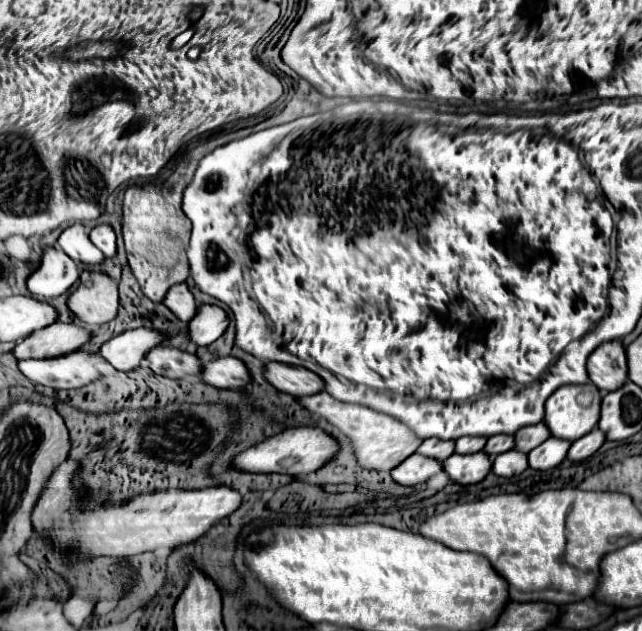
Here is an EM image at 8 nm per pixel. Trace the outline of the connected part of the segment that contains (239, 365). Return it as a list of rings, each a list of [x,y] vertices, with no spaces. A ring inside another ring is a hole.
[[[219,358],[203,366],[201,380],[217,388],[241,388],[249,384],[249,368],[239,358]]]

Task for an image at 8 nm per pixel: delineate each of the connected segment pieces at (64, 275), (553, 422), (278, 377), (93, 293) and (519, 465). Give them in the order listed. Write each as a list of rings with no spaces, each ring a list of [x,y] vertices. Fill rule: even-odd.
[[[49,246],[45,248],[39,268],[29,276],[27,288],[39,300],[47,300],[67,292],[77,282],[77,278],[77,264],[67,254],[63,254],[63,250]]]
[[[593,382],[587,384],[569,384],[555,390],[547,404],[545,404],[545,424],[549,426],[551,434],[563,440],[575,442],[577,438],[589,434],[599,422],[599,410],[601,410],[601,394],[593,386]],[[581,392],[593,392],[595,400],[589,408],[583,408],[577,404],[577,394]]]
[[[269,362],[265,364],[265,378],[281,392],[287,392],[295,398],[303,398],[309,394],[319,394],[325,390],[323,378],[307,368],[297,368],[289,364]]]
[[[85,270],[79,288],[69,296],[69,308],[85,324],[105,324],[117,316],[117,284],[105,272]]]
[[[519,450],[503,452],[503,454],[495,456],[495,460],[493,460],[493,472],[495,472],[497,476],[505,476],[505,478],[517,476],[517,474],[525,472],[527,468],[529,468],[529,464],[527,464],[527,454],[519,452]]]

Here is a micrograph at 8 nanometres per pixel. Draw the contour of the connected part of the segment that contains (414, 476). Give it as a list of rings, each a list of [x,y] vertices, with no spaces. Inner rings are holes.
[[[413,454],[403,464],[393,468],[391,476],[395,482],[403,486],[417,486],[417,484],[425,484],[431,476],[439,474],[441,470],[443,470],[443,462],[437,462],[435,458],[425,458],[421,454]]]

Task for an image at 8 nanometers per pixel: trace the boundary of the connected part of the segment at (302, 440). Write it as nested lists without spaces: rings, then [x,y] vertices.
[[[289,428],[245,452],[241,452],[235,458],[235,466],[247,472],[279,472],[279,474],[309,474],[319,468],[323,468],[327,462],[331,462],[339,452],[339,442],[323,432],[321,428]]]

